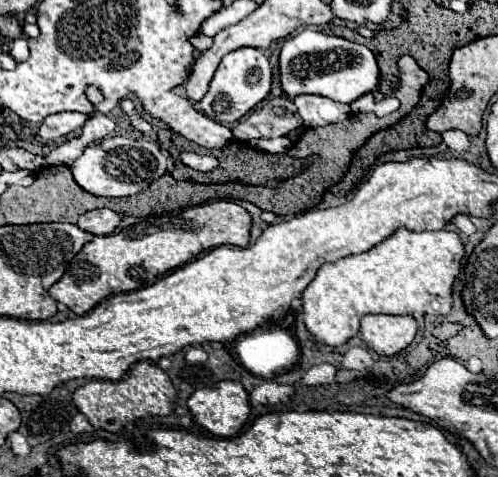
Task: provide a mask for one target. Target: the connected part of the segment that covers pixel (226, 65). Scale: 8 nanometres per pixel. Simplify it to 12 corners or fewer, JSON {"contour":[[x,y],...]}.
{"contour":[[257,48],[233,50],[199,102],[235,124],[271,92],[273,68]]}

